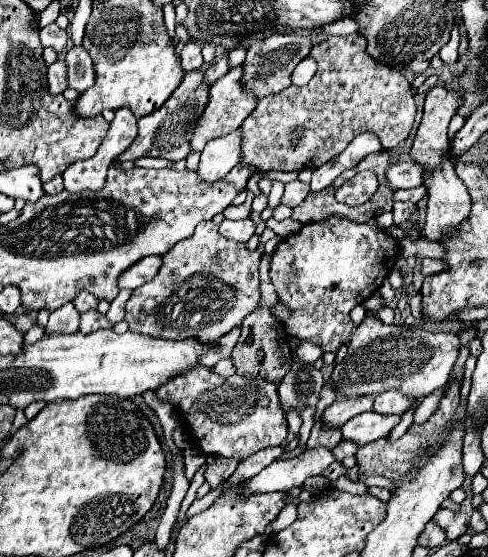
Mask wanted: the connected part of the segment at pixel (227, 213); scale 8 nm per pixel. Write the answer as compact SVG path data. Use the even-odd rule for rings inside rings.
M245 188L244 191L248 192L246 201L241 205L230 205L228 208L226 208L226 210L223 212L226 219L240 220L249 216L254 195L248 188Z

